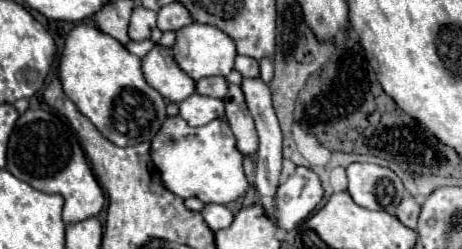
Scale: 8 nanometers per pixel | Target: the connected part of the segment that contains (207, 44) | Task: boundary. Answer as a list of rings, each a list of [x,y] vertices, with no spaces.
[[[190,23],[182,29],[176,31],[176,41],[174,41],[174,59],[178,67],[192,77],[194,81],[210,75],[222,75],[226,77],[234,69],[234,57],[236,57],[236,45],[234,41],[220,31],[218,27],[212,25],[202,25],[202,23]]]

